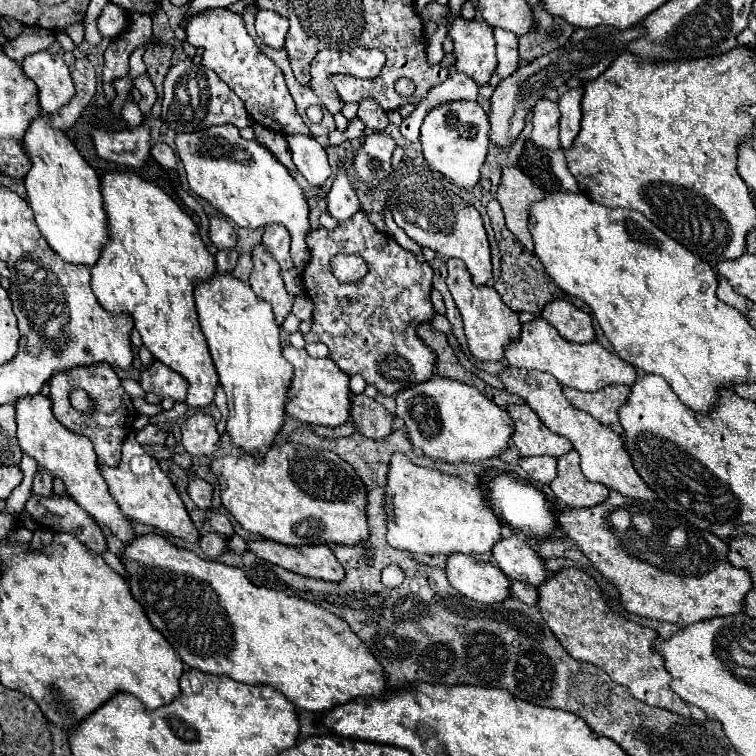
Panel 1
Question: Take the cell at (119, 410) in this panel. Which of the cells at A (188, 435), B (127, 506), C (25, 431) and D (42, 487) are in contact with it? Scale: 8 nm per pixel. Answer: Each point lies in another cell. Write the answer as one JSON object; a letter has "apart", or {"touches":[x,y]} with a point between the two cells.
{"A":"apart","B":{"touches":[120,455]},"C":{"touches":[72,431]},"D":"apart"}

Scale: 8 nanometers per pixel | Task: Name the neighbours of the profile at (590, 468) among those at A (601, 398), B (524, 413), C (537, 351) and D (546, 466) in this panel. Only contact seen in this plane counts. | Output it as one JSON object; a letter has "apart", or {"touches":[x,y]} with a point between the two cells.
{"A":{"touches":[589,413]},"B":{"touches":[547,426]},"C":{"touches":[539,371]},"D":"apart"}

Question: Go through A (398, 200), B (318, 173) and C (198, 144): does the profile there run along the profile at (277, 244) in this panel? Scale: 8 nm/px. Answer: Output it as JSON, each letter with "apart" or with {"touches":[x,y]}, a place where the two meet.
{"A":"apart","B":"apart","C":{"touches":[289,237]}}

